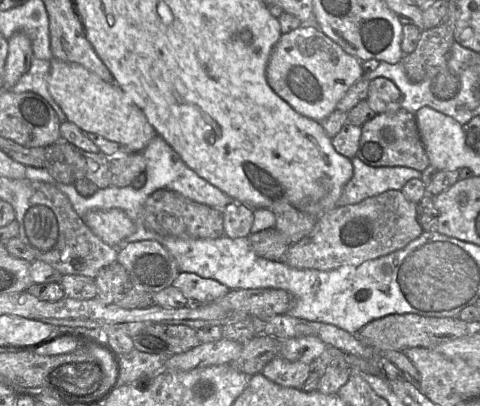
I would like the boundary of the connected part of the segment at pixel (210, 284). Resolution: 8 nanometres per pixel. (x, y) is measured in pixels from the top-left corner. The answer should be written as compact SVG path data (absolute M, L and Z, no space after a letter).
M180 272L172 286L179 289L190 304L209 304L230 291L227 286L214 279L186 272Z

